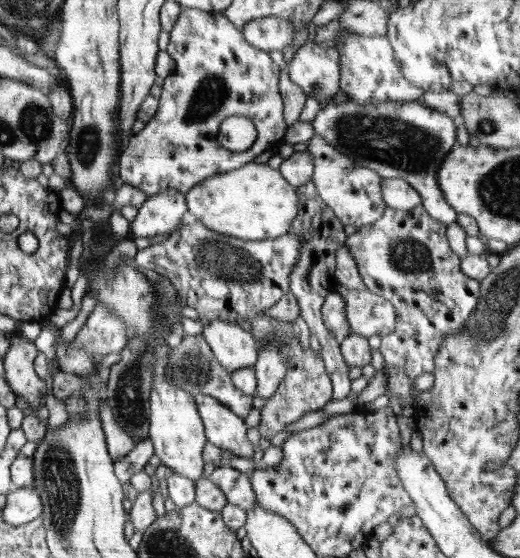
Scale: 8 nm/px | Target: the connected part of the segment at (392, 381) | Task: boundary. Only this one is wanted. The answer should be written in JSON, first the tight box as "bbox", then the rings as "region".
{"bbox":[346,205,481,407],"region":[[[422,205],[413,207],[411,211],[387,207],[379,221],[359,228],[346,240],[346,247],[354,258],[365,288],[387,299],[395,307],[396,324],[390,334],[382,336],[380,352],[385,361],[388,389],[398,395],[403,407],[417,403],[421,391],[414,388],[413,381],[423,373],[433,373],[441,342],[464,328],[469,316],[475,312],[481,295],[480,282],[461,271],[461,258],[451,250],[446,231],[447,226],[435,222]]]}

